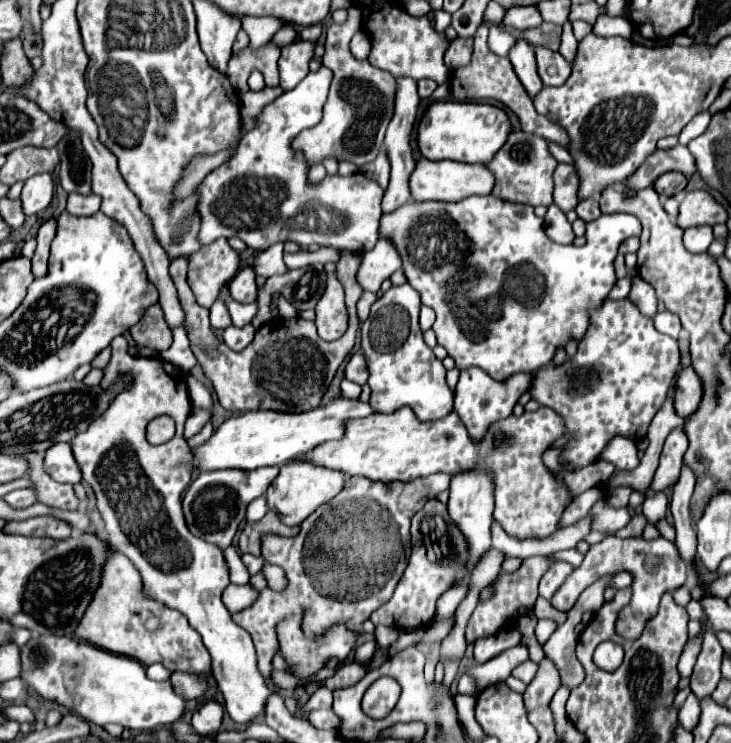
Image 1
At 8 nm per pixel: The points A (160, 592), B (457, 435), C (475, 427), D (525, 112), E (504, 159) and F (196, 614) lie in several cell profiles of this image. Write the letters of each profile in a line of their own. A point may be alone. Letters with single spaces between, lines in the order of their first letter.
A F
B
C
D
E

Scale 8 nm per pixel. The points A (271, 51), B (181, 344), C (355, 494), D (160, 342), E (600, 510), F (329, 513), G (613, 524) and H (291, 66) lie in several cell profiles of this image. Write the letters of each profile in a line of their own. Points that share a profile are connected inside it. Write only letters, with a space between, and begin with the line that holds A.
A
B
C F
D
E G
H

